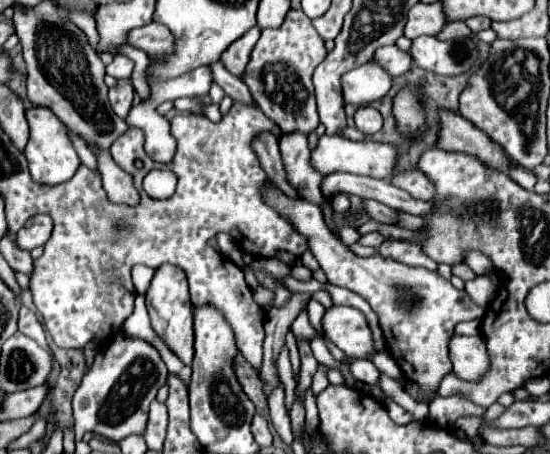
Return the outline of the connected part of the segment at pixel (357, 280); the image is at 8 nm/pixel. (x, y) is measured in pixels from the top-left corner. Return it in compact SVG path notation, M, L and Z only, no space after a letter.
M282 192L278 198L270 198L270 202L274 202L274 206L278 206L278 210L290 218L290 222L294 222L294 228L308 236L308 248L314 252L320 268L326 272L328 282L360 294L370 304L378 316L388 354L396 360L404 378L420 388L424 398L422 402L432 402L442 378L452 370L448 344L454 336L454 326L466 320L480 320L486 310L476 306L464 290L456 290L452 282L442 278L438 272L420 266L408 266L380 254L370 258L352 254L348 246L344 246L342 240L328 230L322 210L316 204L292 200Z

